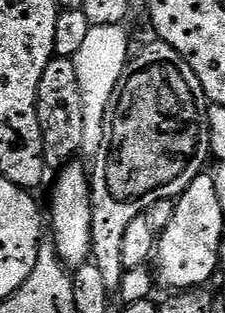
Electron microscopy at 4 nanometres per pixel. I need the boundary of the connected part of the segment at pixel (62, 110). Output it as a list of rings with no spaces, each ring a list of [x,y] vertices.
[[[52,58],[41,74],[37,94],[37,114],[43,135],[43,162],[48,169],[62,170],[76,159],[79,148],[84,147],[83,103],[81,102],[81,82],[77,82],[74,59]]]

